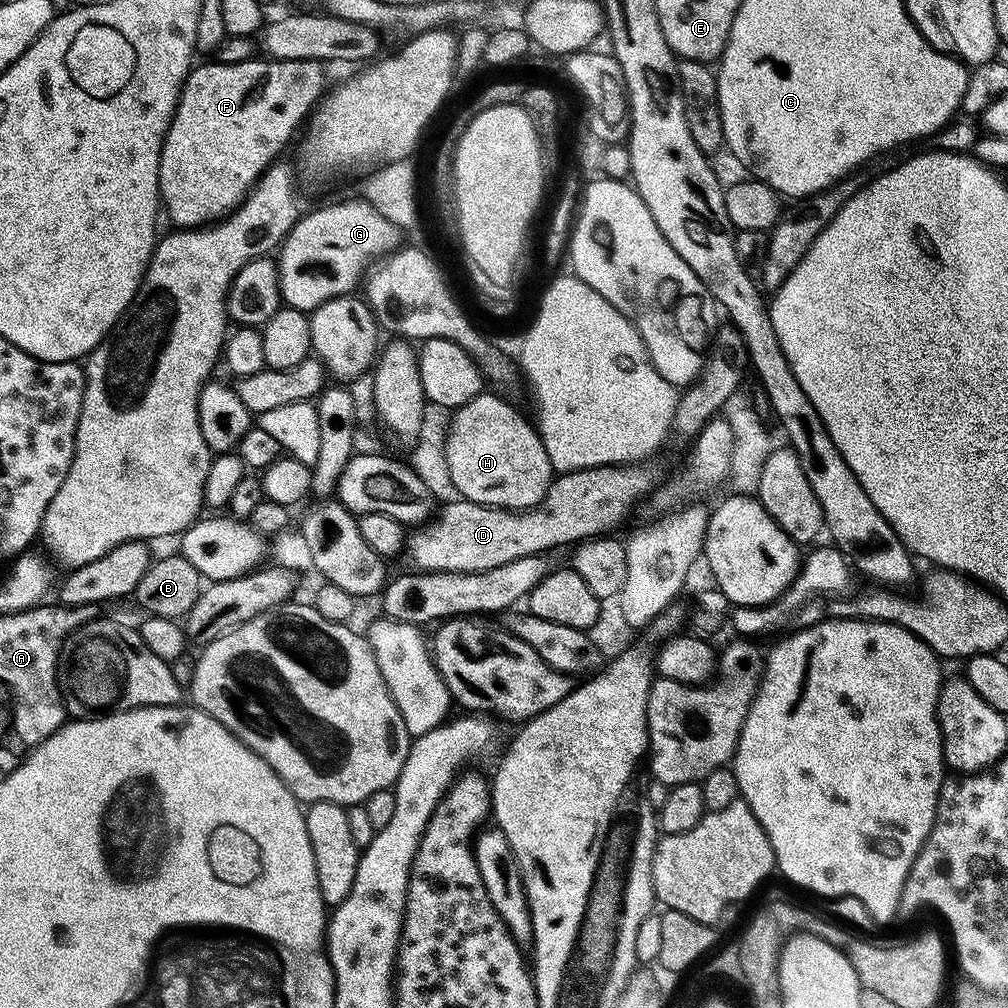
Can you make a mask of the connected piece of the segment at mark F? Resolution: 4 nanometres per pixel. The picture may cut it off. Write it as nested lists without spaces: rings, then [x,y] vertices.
[[[255,58],[243,61],[241,64],[212,64],[197,63],[188,77],[184,80],[184,91],[180,94],[180,101],[176,103],[176,109],[172,115],[172,120],[168,124],[168,133],[164,135],[164,145],[160,151],[160,199],[163,211],[168,212],[168,216],[173,220],[177,229],[182,228],[202,228],[209,224],[215,224],[224,219],[229,212],[233,212],[239,204],[244,203],[249,192],[255,188],[260,175],[270,167],[277,159],[276,156],[292,140],[292,135],[296,132],[296,127],[303,125],[307,121],[310,113],[315,109],[318,101],[326,91],[324,84],[325,65],[319,60],[274,60],[271,58]]]

